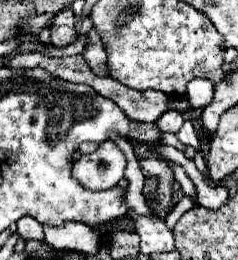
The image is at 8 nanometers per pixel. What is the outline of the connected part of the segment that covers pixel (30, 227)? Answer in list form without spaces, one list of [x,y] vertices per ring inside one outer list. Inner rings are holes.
[[[20,218],[18,222],[18,234],[24,240],[42,240],[42,226],[38,226],[38,222],[34,218]]]

